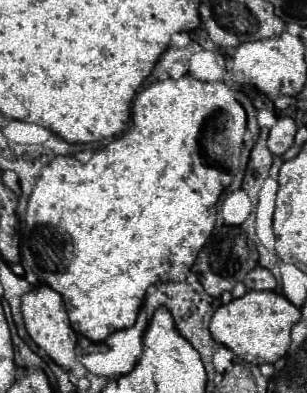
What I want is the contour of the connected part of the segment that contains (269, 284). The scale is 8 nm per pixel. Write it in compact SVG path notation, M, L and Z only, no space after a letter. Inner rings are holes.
M258 266L248 274L246 286L248 286L248 290L276 290L278 284L276 284L276 278L272 276L270 270Z

